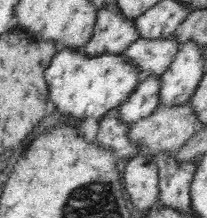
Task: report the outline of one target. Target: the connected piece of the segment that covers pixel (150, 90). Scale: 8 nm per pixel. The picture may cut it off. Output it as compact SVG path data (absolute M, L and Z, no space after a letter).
M160 78L142 79L131 96L118 107L118 116L122 122L126 122L128 127L133 123L148 117L159 105L158 85Z

